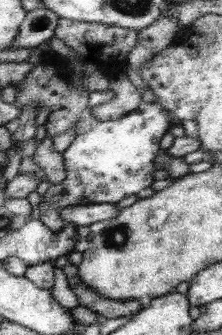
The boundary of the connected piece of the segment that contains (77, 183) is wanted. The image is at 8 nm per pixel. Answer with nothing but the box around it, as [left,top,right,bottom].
[59,89,171,208]

